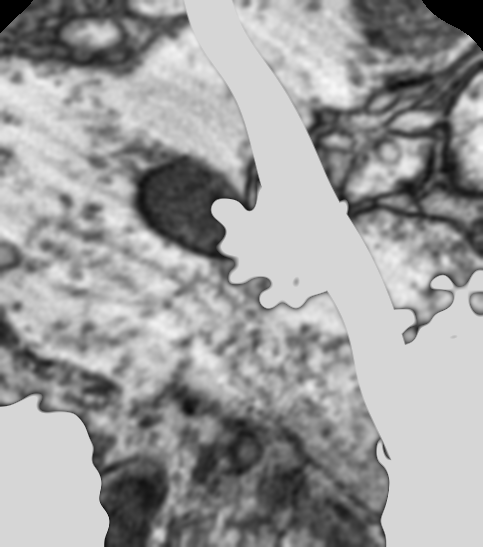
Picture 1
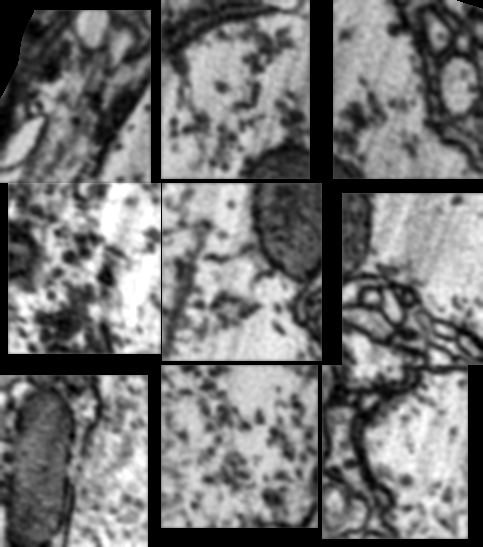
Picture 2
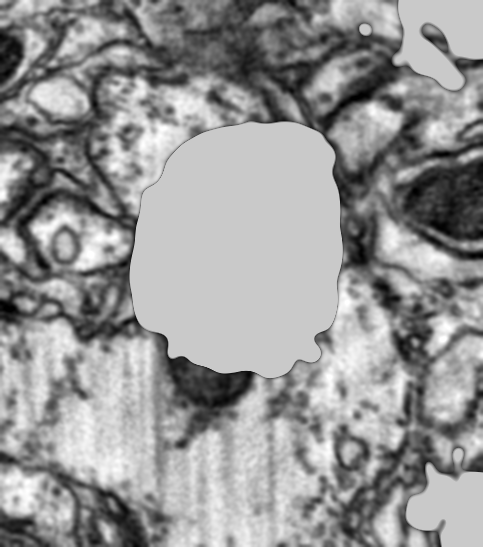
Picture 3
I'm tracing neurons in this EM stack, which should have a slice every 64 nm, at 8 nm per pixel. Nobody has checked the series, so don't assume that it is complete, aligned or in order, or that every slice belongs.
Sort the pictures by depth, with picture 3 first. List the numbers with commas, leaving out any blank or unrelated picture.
3, 1, 2

